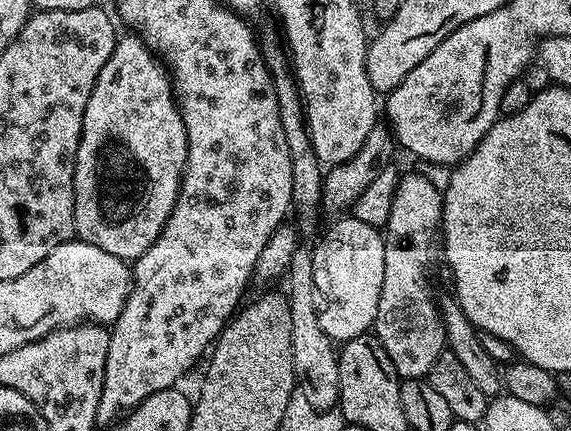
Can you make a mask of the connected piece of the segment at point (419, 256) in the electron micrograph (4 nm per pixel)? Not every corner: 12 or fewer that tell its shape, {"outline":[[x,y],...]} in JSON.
{"outline":[[400,174],[372,332],[398,377],[446,352],[442,190]]}

